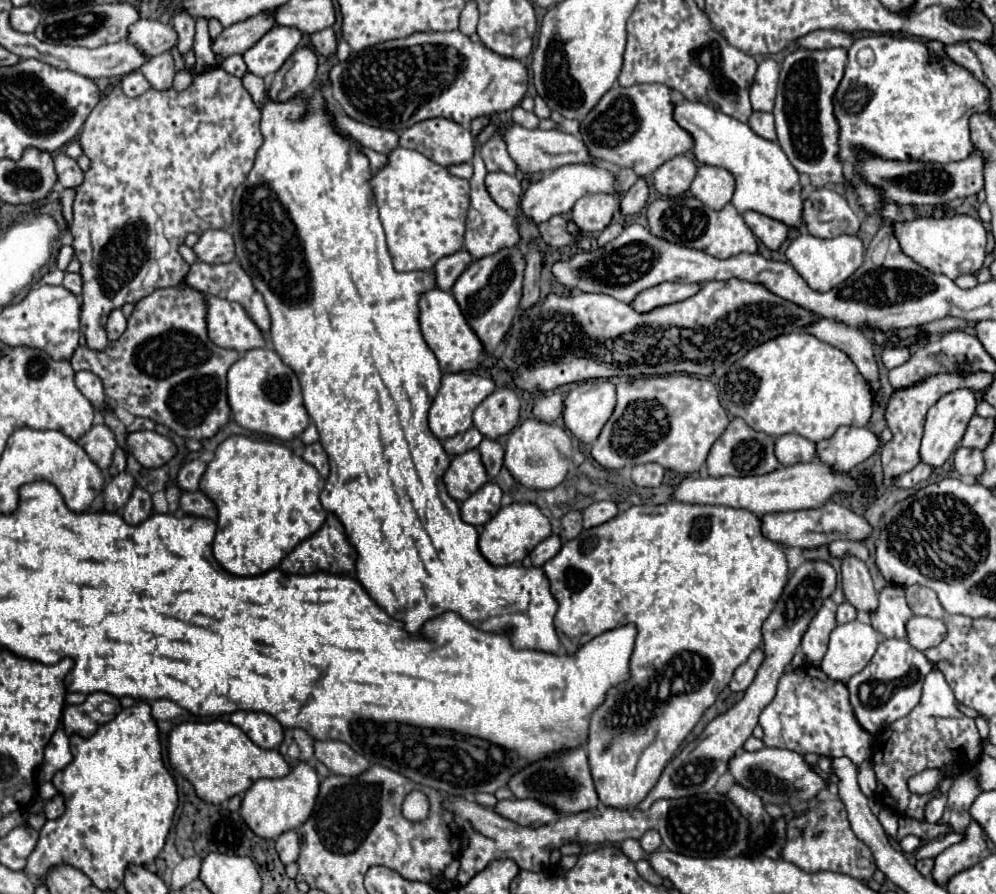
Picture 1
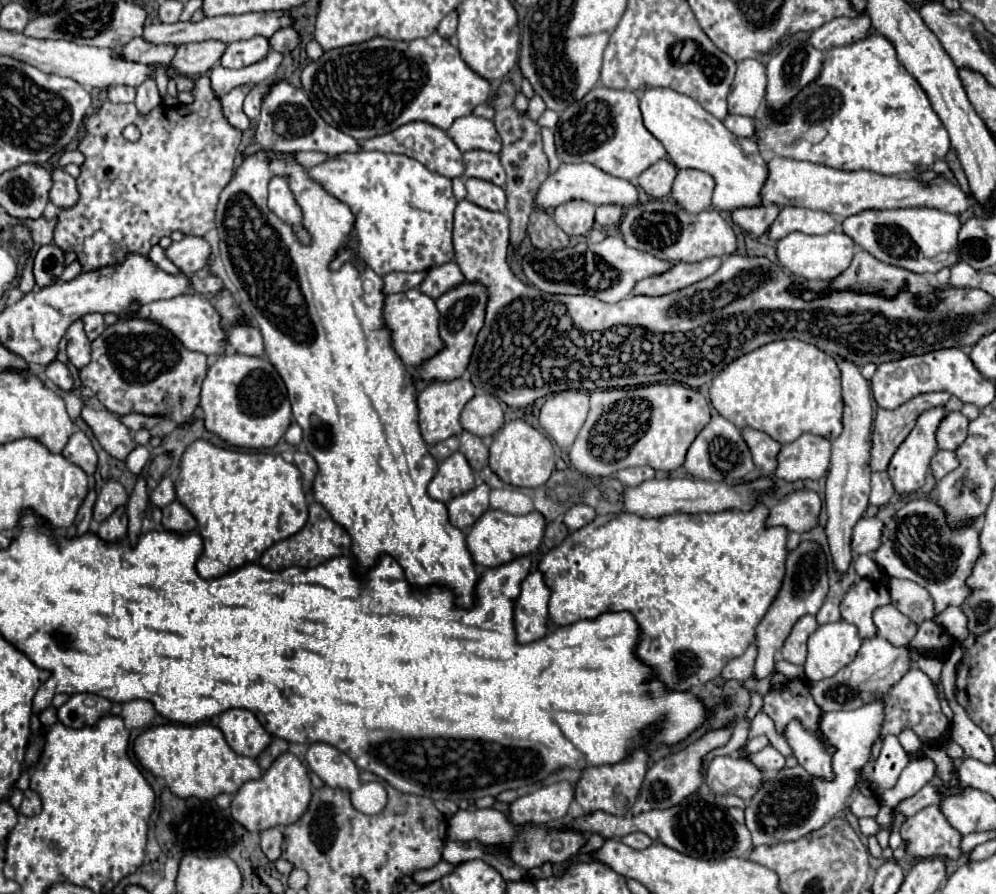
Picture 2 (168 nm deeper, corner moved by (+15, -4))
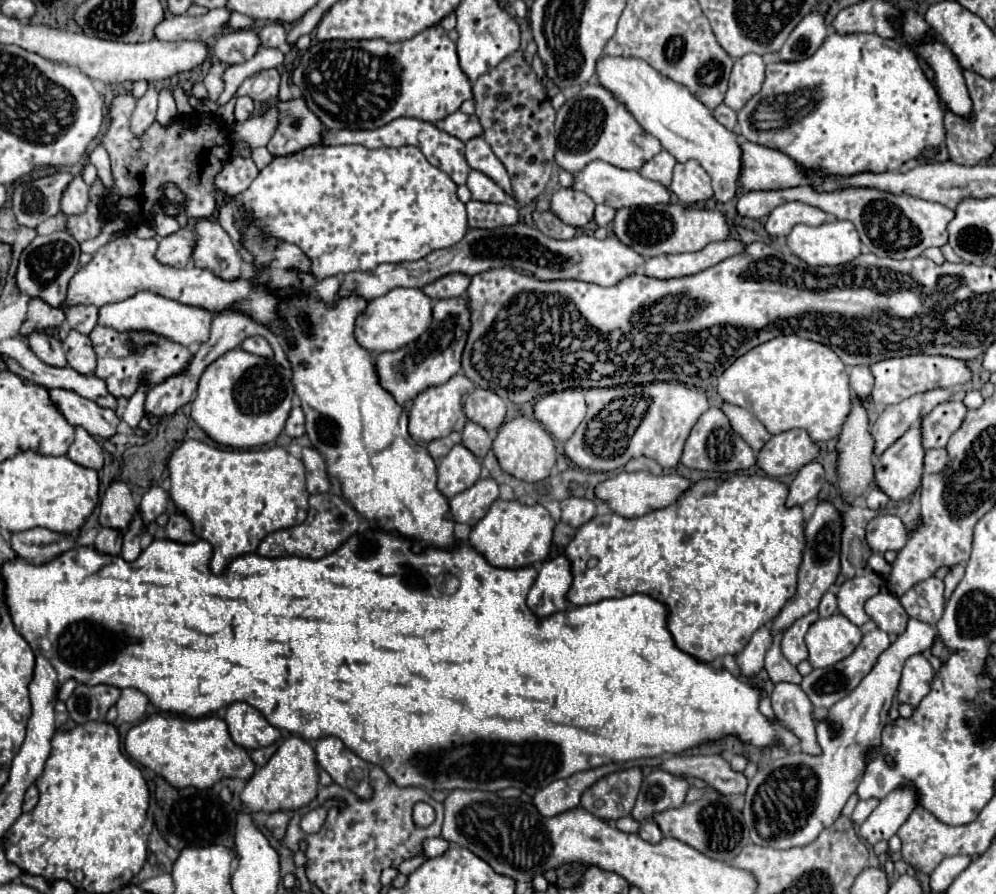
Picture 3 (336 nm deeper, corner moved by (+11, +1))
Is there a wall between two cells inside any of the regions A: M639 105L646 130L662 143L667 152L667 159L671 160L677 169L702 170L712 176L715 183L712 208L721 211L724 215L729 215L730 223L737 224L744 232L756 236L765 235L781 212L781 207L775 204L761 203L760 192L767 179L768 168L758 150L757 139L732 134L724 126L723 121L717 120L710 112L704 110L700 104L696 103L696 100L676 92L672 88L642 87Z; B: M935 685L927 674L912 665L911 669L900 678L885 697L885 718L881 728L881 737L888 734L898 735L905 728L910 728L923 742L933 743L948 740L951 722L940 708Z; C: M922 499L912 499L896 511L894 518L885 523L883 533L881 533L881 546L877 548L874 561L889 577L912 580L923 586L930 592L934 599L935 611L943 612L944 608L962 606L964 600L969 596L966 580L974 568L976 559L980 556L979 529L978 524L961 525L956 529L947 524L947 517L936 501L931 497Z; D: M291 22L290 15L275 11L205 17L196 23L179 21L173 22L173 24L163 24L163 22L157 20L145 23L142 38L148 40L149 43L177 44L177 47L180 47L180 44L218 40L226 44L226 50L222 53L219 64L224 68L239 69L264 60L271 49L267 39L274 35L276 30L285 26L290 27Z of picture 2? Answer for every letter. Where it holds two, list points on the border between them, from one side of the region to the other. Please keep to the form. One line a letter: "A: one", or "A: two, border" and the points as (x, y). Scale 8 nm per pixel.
A: two, border (761, 203), (755, 206), (737, 207), (729, 215)
B: one
C: one
D: two, border (266, 39), (262, 35), (253, 35), (247, 39), (232, 41), (226, 45)

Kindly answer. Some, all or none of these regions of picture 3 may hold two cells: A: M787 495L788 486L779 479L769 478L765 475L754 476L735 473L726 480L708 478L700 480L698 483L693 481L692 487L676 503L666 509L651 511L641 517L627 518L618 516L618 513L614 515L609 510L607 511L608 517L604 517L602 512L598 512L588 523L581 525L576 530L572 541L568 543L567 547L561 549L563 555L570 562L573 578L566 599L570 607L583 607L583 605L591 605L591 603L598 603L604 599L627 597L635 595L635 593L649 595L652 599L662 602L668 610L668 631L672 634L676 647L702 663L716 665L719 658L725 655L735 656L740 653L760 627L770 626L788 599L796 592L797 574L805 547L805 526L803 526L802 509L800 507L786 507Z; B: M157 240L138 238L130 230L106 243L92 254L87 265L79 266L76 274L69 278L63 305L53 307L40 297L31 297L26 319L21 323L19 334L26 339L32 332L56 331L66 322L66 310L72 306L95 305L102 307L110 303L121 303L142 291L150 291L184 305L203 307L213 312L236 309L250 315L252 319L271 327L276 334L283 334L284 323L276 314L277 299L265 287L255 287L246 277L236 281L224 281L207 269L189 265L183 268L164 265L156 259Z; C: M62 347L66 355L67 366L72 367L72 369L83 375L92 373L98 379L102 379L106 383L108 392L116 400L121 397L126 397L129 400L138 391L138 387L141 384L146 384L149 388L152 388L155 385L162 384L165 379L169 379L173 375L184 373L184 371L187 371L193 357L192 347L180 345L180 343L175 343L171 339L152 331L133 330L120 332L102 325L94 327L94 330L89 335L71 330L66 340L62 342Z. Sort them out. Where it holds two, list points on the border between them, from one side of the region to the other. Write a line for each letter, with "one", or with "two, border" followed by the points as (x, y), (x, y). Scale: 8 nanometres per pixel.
A: one
B: one
C: two, border (89, 335), (96, 355), (93, 373)

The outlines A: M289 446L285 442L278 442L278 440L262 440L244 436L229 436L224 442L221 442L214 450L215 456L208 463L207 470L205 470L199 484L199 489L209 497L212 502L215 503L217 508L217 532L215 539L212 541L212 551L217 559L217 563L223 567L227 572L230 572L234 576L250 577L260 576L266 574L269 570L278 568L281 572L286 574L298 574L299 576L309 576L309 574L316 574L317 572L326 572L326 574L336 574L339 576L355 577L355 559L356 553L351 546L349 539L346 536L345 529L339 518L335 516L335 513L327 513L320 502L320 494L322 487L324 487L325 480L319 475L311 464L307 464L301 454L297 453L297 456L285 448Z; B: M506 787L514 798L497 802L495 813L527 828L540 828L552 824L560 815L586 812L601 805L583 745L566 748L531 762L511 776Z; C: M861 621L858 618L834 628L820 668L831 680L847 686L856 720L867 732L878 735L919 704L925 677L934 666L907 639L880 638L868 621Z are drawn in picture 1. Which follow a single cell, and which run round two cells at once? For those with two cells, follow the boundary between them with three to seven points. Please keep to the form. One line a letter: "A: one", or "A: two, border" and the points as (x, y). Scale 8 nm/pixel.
A: two, border (328, 513), (322, 524), (289, 552), (280, 561), (278, 567)
B: two, border (513, 798), (537, 800), (548, 805), (559, 815)
C: two, border (881, 638), (870, 660), (846, 684)

